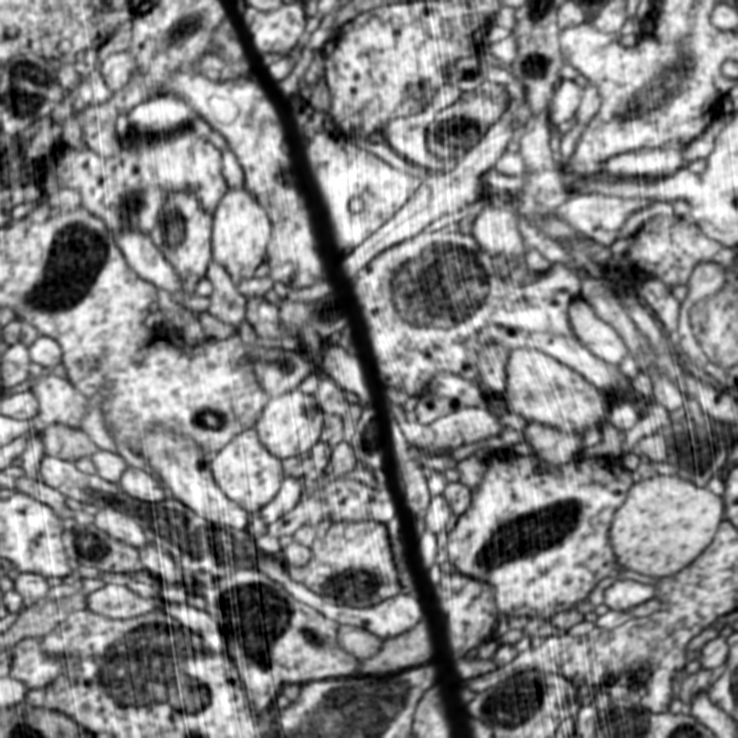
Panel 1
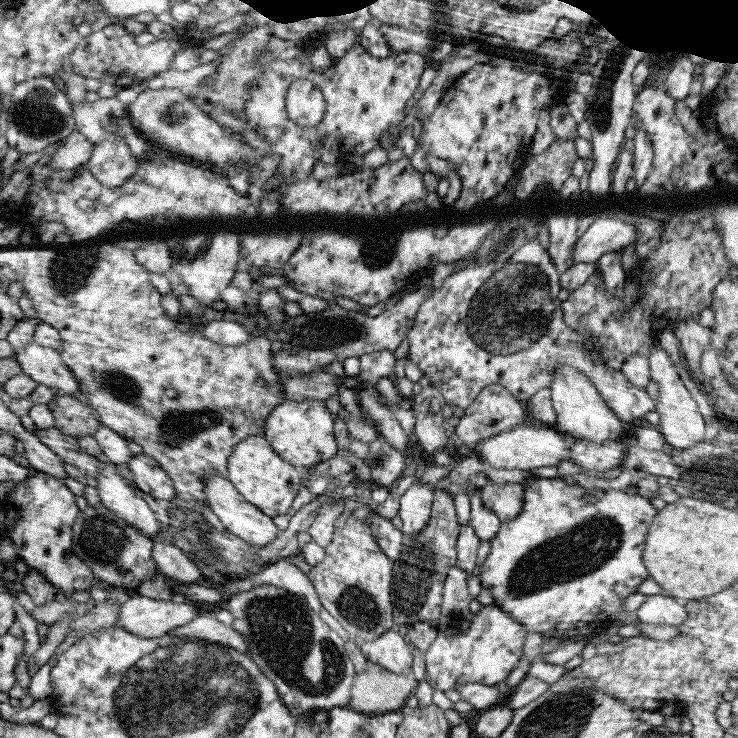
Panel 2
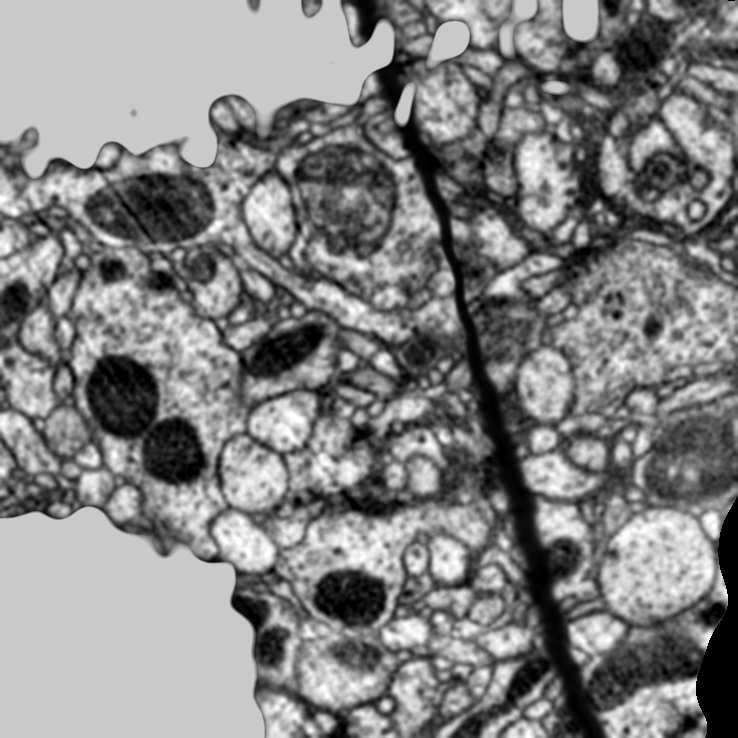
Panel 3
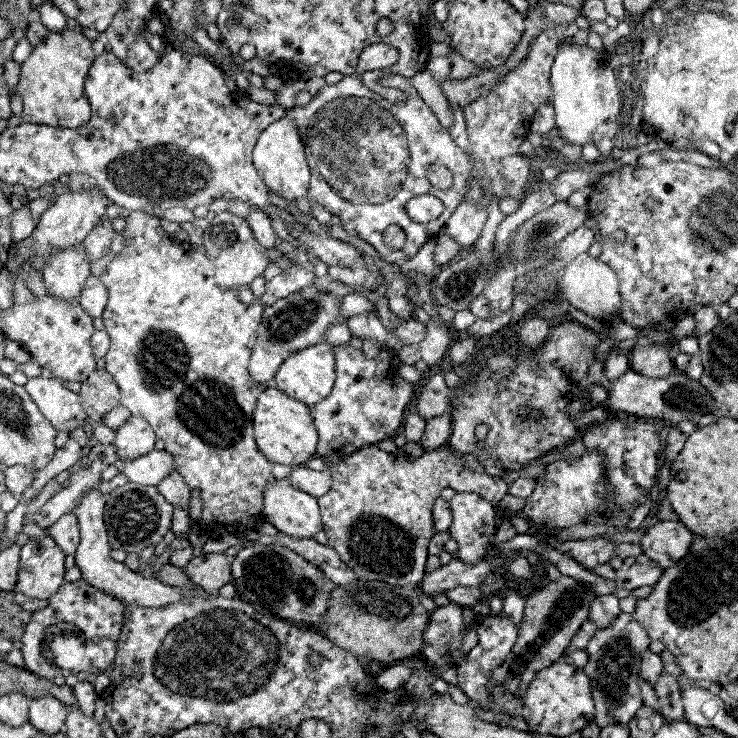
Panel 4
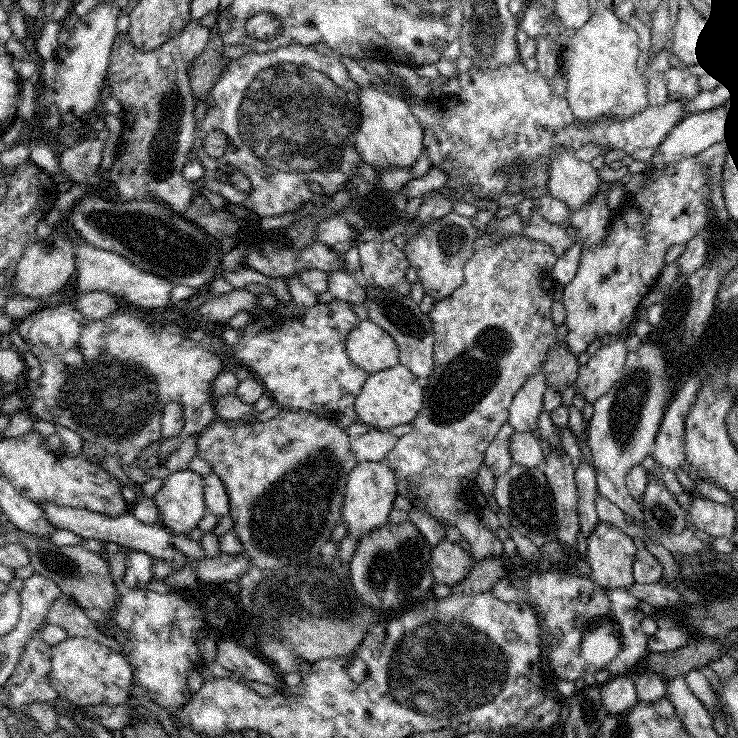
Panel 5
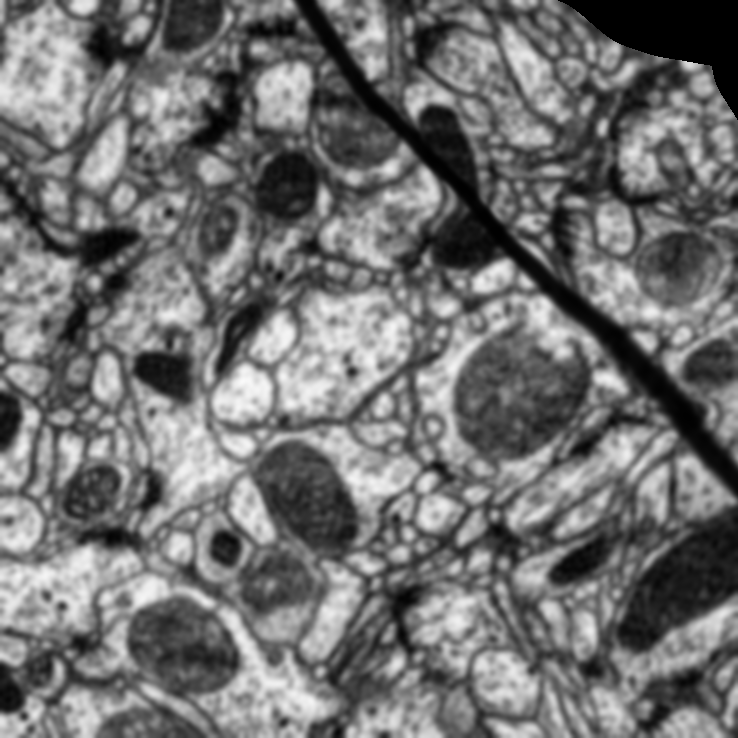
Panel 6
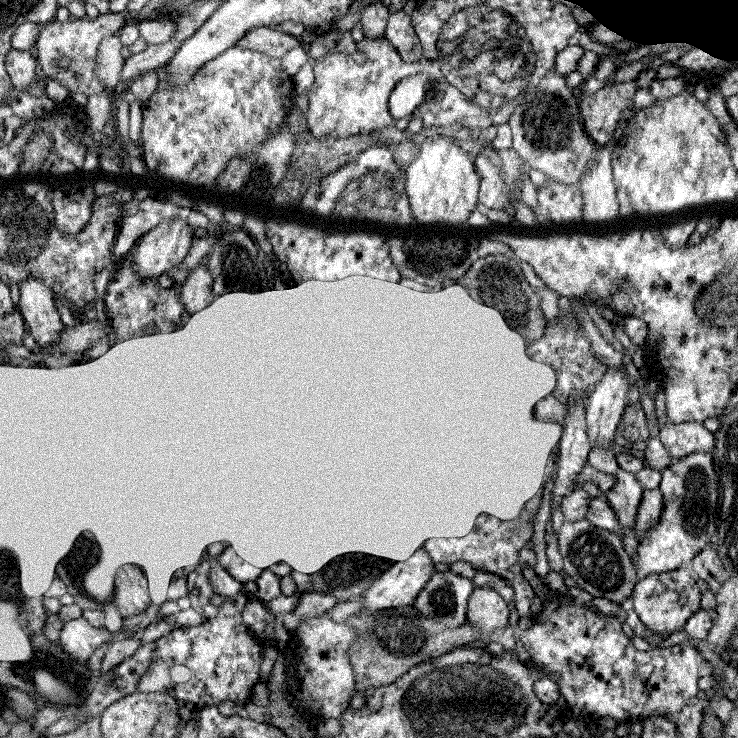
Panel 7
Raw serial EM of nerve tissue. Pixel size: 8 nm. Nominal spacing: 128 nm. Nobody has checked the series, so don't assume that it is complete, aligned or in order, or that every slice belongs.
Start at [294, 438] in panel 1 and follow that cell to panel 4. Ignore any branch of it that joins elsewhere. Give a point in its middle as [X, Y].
[310, 375]

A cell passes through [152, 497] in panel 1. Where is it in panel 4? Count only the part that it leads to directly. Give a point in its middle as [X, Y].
[157, 466]

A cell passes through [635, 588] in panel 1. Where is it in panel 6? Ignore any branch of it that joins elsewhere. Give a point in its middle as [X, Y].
[654, 491]

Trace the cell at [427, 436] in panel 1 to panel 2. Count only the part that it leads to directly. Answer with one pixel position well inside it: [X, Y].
[526, 447]

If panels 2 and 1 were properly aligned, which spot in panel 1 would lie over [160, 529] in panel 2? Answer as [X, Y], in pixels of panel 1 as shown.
[136, 528]

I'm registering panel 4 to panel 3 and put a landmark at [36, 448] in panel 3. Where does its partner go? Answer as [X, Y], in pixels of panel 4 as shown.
[75, 415]

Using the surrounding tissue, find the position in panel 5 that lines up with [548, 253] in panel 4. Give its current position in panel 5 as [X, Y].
[88, 243]

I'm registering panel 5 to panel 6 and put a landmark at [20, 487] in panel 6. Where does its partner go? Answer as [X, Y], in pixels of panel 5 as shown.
[601, 510]

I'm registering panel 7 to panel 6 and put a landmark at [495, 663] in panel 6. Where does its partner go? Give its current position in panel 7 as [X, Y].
[158, 710]

